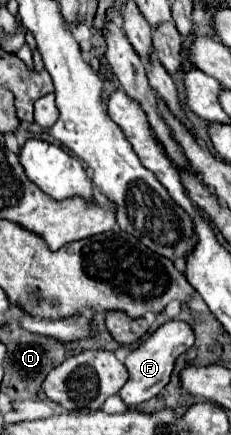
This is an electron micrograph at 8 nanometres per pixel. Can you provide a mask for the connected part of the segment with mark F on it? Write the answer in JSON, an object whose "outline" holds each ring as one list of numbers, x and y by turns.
{"outline":[[170,320,164,322,158,330,154,330,154,334,150,334,138,348,134,348,124,362,128,368,128,382,120,390,120,398,124,400,124,404,136,406,154,398,168,384,176,358,182,352,186,352,192,344,194,344,194,330,188,322]]}

